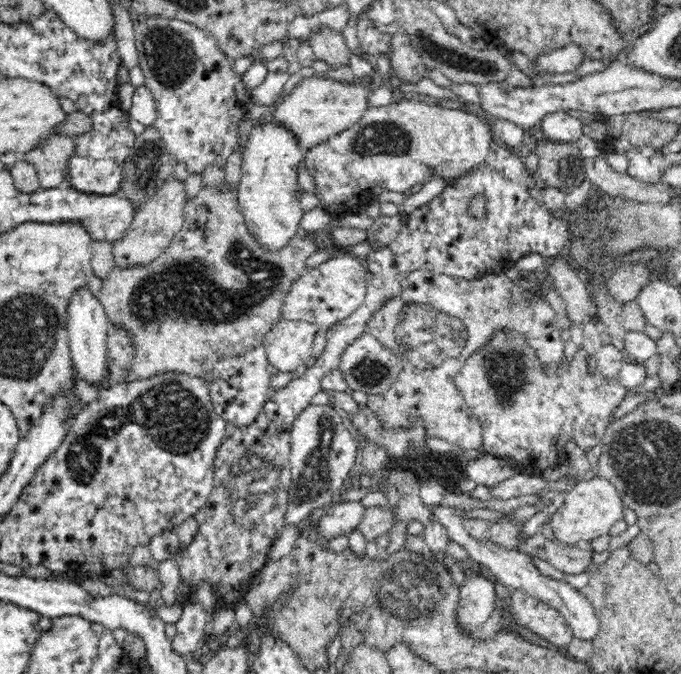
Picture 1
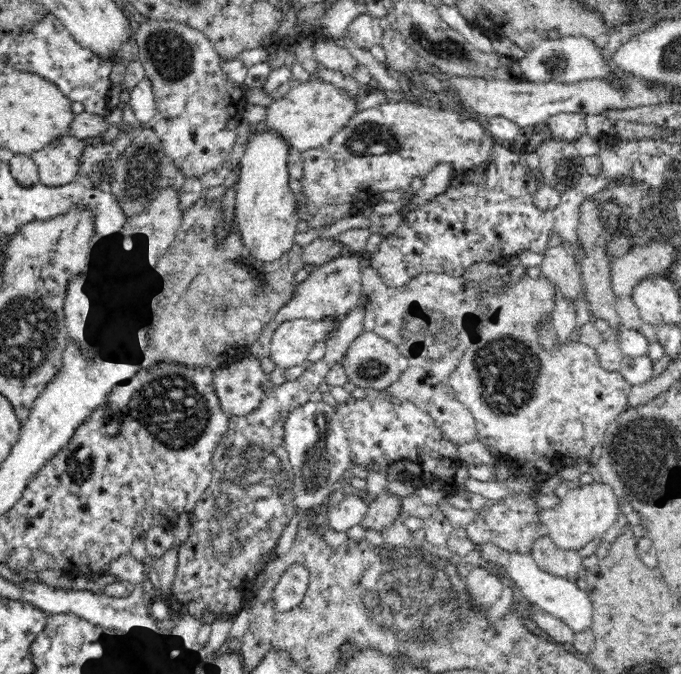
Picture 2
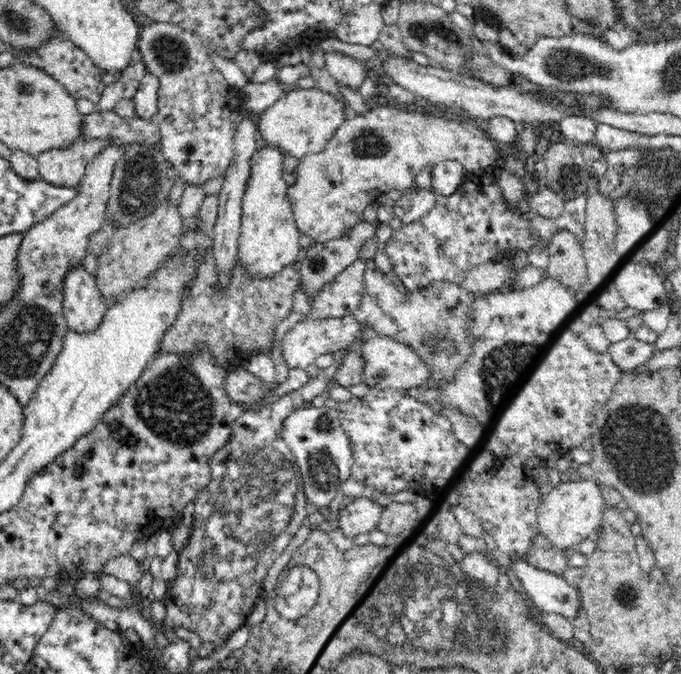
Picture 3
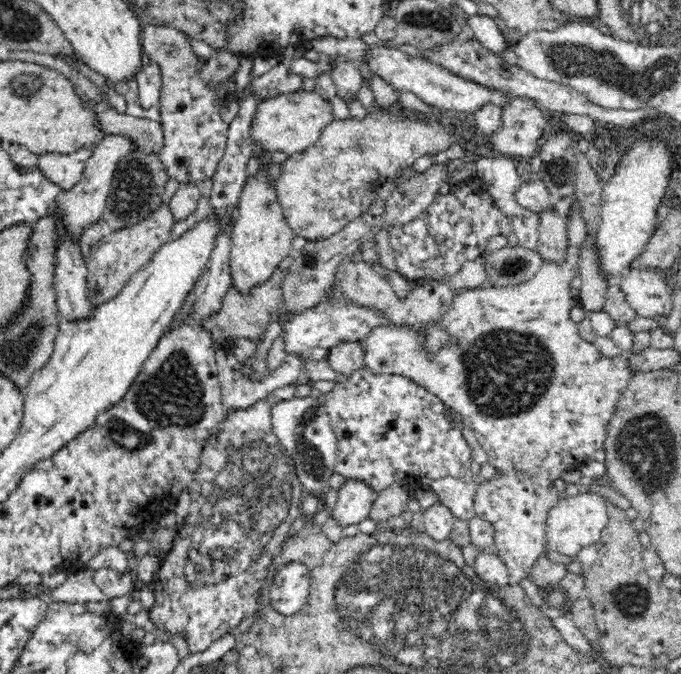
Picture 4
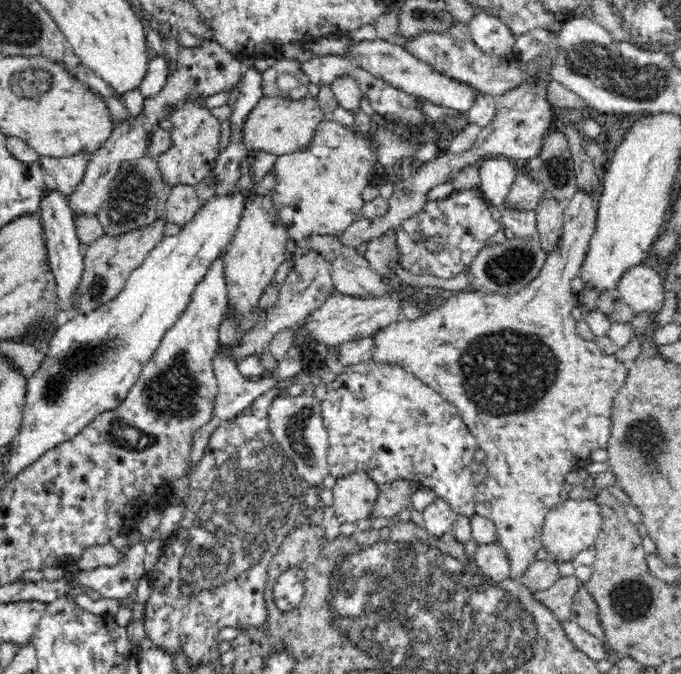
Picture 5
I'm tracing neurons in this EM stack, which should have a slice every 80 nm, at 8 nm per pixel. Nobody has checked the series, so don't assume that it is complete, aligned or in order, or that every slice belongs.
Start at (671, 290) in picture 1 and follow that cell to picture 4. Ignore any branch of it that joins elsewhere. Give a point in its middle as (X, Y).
(645, 291)

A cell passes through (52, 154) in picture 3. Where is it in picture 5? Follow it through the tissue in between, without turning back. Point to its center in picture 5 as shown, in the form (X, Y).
(68, 172)

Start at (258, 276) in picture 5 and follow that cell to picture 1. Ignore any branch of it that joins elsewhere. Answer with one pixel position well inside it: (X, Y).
(269, 195)

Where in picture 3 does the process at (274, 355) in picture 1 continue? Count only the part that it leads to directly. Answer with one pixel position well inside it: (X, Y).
(305, 341)

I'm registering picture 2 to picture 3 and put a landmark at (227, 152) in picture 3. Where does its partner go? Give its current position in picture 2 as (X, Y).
(224, 149)

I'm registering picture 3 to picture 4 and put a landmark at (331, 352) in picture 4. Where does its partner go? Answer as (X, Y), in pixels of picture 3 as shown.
(339, 359)

